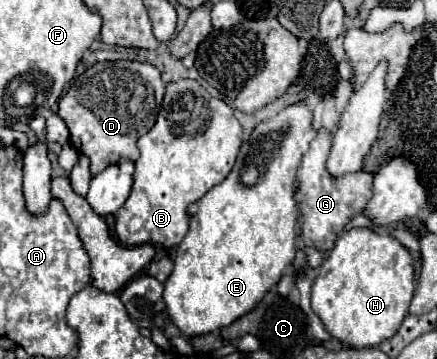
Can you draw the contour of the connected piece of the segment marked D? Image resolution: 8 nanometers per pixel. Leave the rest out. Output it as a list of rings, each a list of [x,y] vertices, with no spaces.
[[[99,62],[75,78],[67,94],[59,100],[57,114],[67,122],[73,148],[89,158],[91,176],[111,164],[139,158],[137,140],[153,128],[163,94],[165,82],[161,80],[161,72],[149,62]]]

